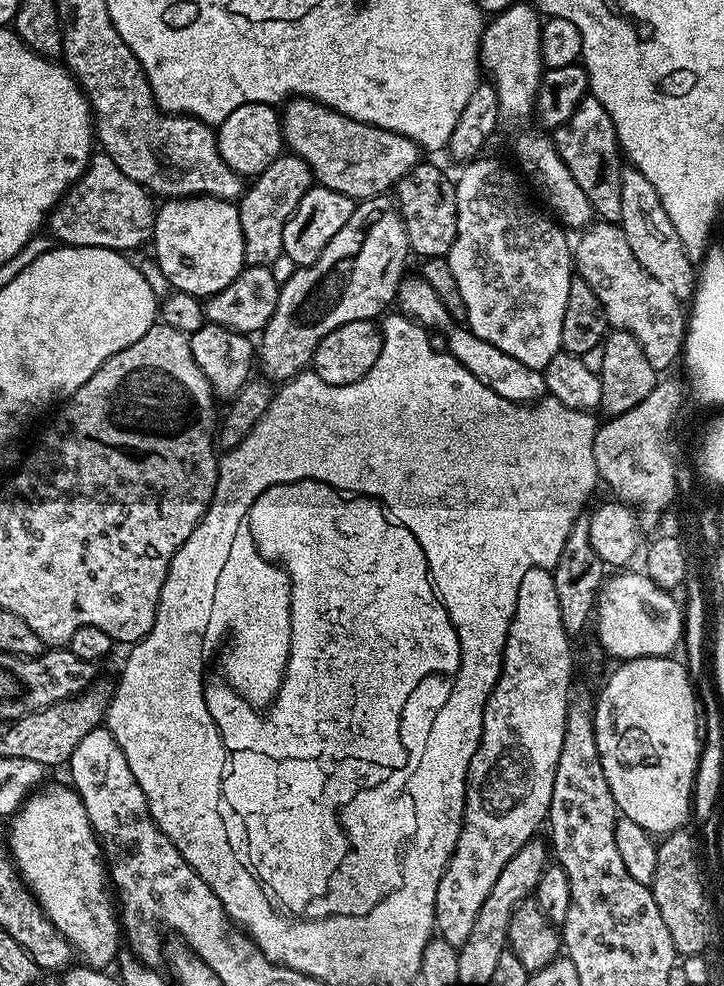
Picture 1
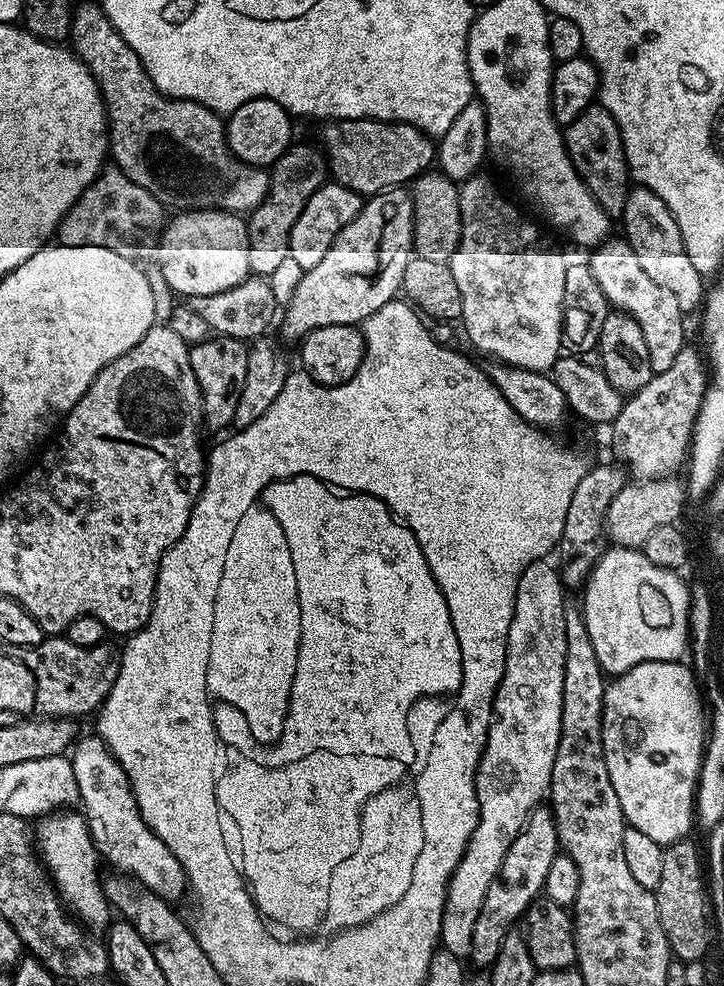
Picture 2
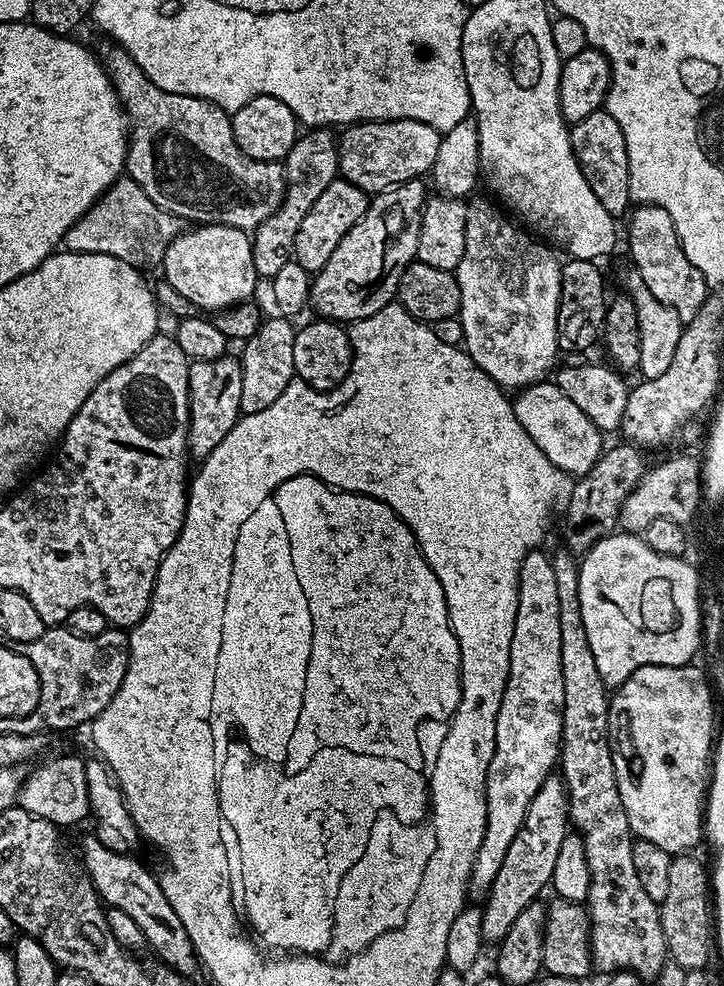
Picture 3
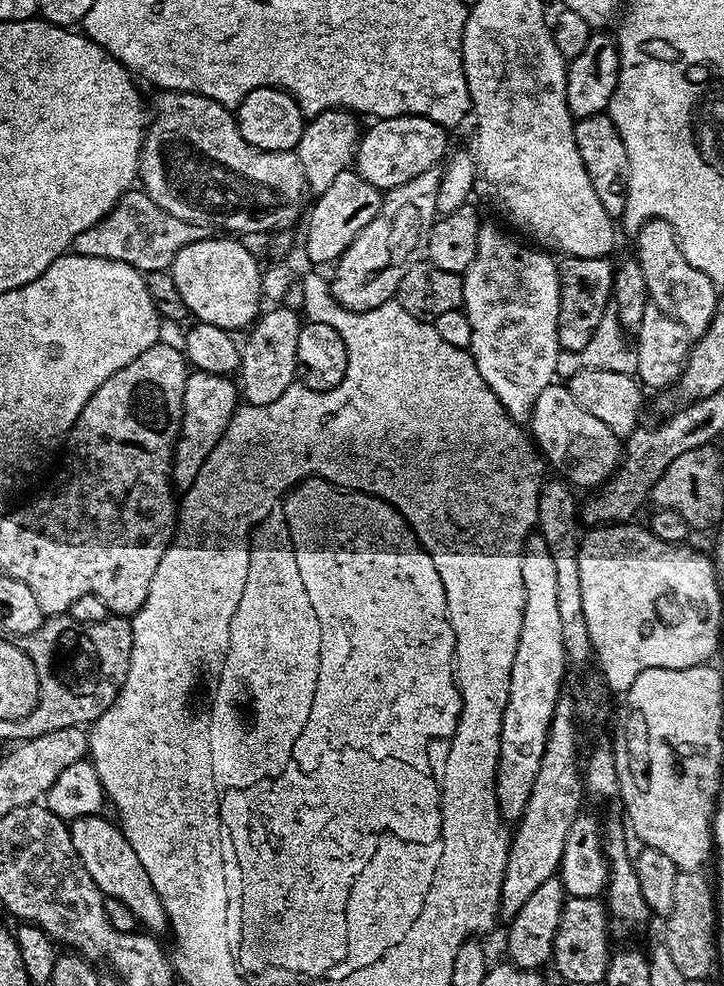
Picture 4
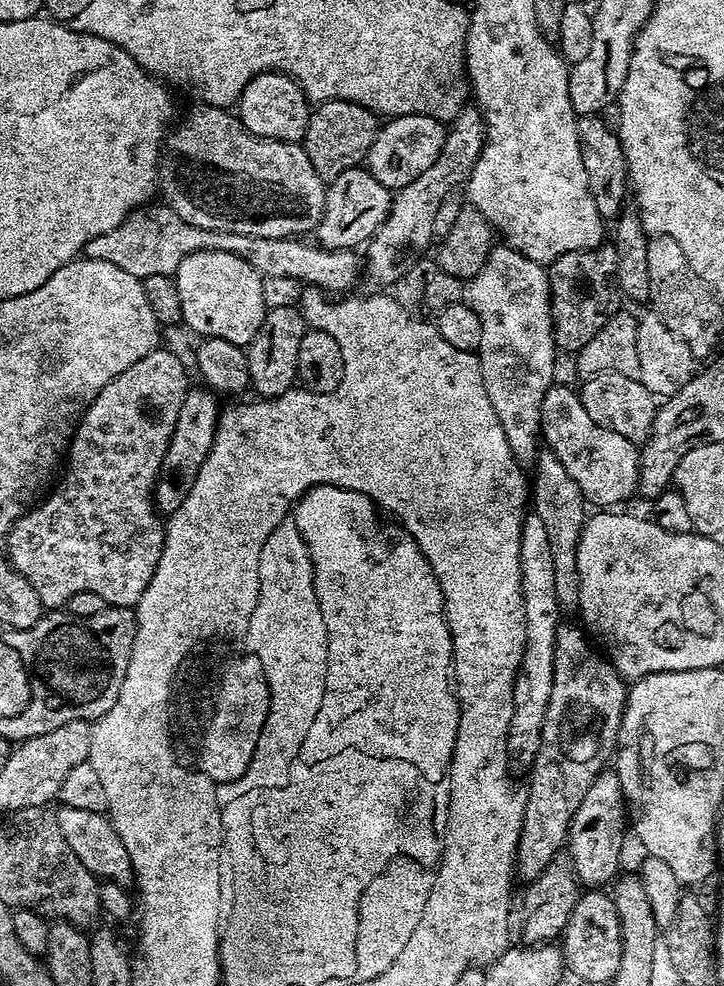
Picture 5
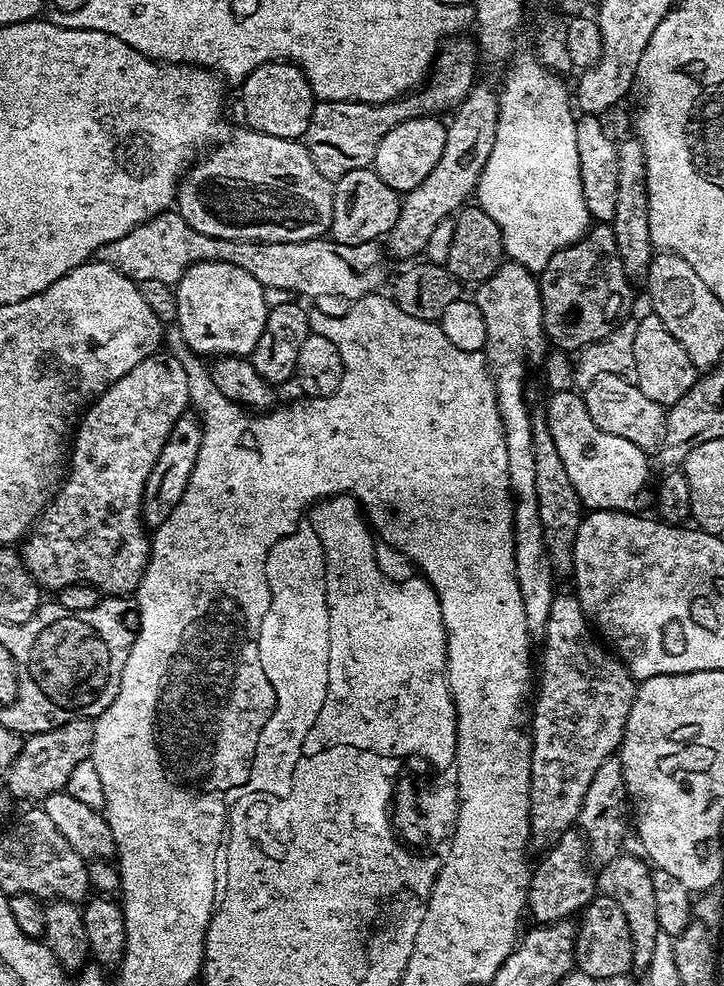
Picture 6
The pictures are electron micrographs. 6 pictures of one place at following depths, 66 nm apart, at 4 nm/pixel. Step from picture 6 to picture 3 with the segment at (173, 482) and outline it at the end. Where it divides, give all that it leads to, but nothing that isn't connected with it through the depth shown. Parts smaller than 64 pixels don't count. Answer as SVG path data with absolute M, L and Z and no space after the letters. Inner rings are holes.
M225 354L216 360L194 360L188 366L188 454L193 461L203 462L234 430L241 418L240 403L242 402L242 366L235 355Z

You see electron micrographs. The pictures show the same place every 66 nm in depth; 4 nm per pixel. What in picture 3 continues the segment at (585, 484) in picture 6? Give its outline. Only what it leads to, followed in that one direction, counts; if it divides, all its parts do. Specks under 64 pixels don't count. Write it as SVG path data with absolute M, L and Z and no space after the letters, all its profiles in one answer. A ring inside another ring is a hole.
M541 382L529 384L527 388L517 391L512 400L512 409L522 422L522 430L538 442L538 450L554 462L556 468L561 468L573 478L579 478L588 473L600 457L602 449L606 444L605 433L601 432L582 410L554 382Z

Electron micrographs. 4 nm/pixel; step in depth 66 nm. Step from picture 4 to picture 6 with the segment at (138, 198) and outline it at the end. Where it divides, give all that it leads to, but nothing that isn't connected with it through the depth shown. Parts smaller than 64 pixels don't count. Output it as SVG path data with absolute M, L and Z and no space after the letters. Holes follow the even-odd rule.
M169 210L160 213L159 216L150 218L130 230L122 238L114 242L106 242L96 251L95 259L99 263L118 270L126 278L137 282L153 280L154 282L166 282L175 286L182 278L182 274L190 266L198 262L230 262L234 266L242 266L246 274L258 278L258 282L265 290L277 288L280 292L297 292L300 296L341 296L344 302L360 300L363 296L375 293L376 288L384 279L387 281L388 268L384 265L386 252L379 243L370 244L340 244L331 238L317 238L315 240L303 240L302 242L266 242L255 244L245 240L227 240L226 238L214 238L206 234L198 234L187 222L180 217L179 211Z

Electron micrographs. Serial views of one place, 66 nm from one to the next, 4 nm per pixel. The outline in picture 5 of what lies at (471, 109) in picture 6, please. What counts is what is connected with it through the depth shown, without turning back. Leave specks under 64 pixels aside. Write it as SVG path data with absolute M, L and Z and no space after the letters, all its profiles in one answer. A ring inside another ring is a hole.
M465 106L453 118L444 138L444 149L442 154L438 154L434 166L429 166L420 177L414 178L414 182L393 195L392 211L366 245L368 260L366 256L362 264L365 277L368 275L376 284L395 285L396 280L427 253L424 251L428 243L434 240L434 214L438 214L438 206L442 206L442 202L457 191L456 187L459 184L461 187L472 175L485 135L484 114L479 107Z

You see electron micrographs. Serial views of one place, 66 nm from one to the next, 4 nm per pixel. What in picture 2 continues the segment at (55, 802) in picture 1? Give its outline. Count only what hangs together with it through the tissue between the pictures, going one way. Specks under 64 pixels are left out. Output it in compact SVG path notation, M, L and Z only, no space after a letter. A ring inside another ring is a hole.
M57 810L43 817L35 825L34 844L38 849L39 859L67 911L89 929L103 929L110 920L110 905L104 897L102 875L100 876L102 861L83 815L76 810Z

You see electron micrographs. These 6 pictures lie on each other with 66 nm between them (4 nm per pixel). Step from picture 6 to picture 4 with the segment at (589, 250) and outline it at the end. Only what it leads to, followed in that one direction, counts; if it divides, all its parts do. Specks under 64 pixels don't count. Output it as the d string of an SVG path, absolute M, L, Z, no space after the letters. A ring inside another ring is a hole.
M566 256L559 261L560 305L558 306L558 342L561 349L581 352L590 341L591 335L602 319L603 311L612 300L612 273L614 264L611 259L578 258Z

